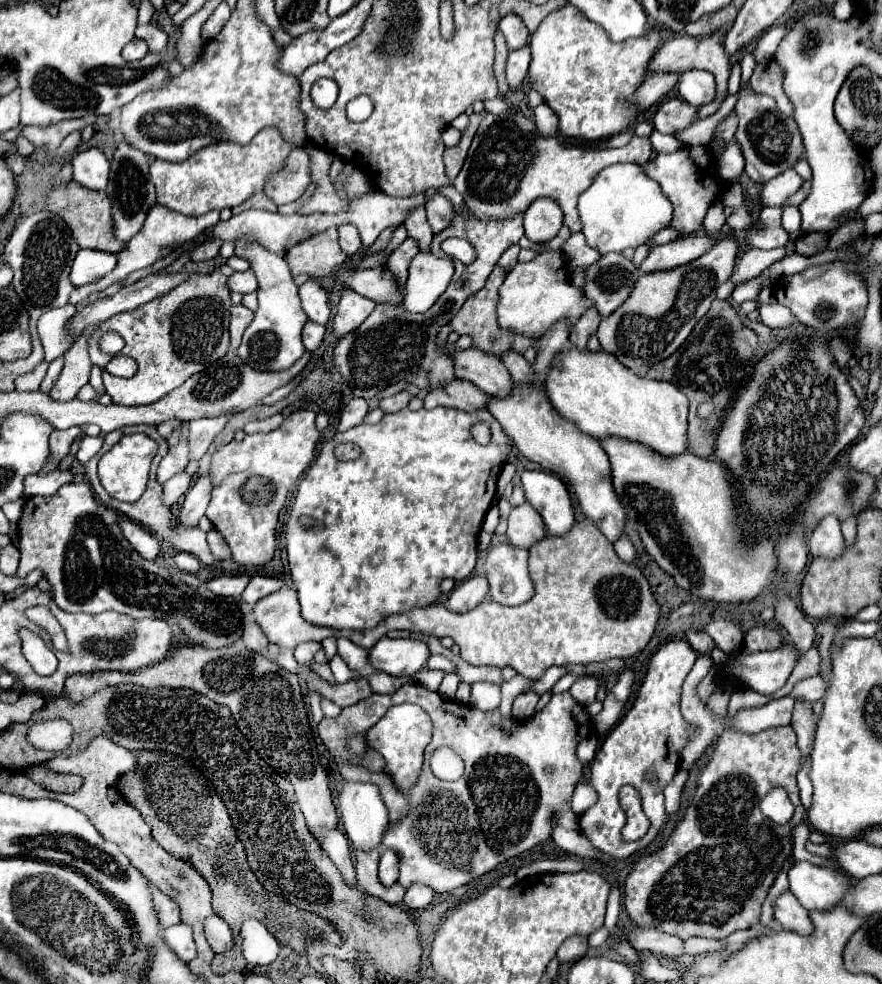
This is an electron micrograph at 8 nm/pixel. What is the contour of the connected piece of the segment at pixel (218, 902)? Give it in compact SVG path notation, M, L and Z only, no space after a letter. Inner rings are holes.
M139 751L137 767L125 773L119 783L119 793L131 803L151 827L153 839L173 857L191 861L203 875L213 893L213 911L231 927L233 935L245 919L259 919L273 937L287 947L307 947L313 941L329 941L341 945L337 929L323 917L293 907L285 899L265 891L247 865L243 843L235 835L235 827L225 809L225 803L211 785L201 783L199 769L189 769L183 757L159 751Z

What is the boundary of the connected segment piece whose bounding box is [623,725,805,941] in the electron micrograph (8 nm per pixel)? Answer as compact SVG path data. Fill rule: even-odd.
M787 727L765 729L759 733L741 733L737 729L725 731L719 737L709 765L699 777L697 791L683 819L677 823L663 849L649 853L635 863L635 869L625 877L625 911L639 927L657 925L669 935L679 935L683 941L689 937L723 939L739 929L749 929L759 923L757 913L773 885L785 859L791 855L793 841L791 829L803 821L805 807L799 801L799 787L795 775L801 765L801 753L795 745L795 733ZM775 787L783 787L795 805L793 817L785 825L777 825L759 809L759 801Z

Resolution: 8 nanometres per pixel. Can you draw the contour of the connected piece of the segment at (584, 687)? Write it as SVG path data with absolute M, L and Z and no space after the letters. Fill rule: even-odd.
M581 677L581 679L577 679L577 681L571 685L569 693L571 693L571 697L573 697L577 703L581 703L583 707L587 707L587 705L591 705L591 703L595 701L597 689L599 689L599 683L597 683L595 677Z

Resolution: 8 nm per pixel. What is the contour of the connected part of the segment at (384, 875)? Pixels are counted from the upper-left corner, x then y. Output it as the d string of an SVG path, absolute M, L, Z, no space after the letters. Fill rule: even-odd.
M383 849L381 859L379 859L379 881L383 885L391 885L395 883L399 877L399 863L397 863L397 855L393 855L393 851Z

